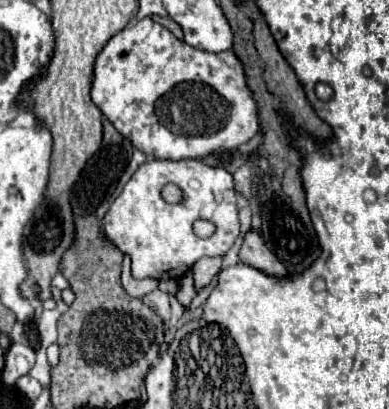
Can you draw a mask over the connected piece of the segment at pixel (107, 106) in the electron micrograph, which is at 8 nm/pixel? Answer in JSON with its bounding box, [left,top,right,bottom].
[91,17,259,159]

